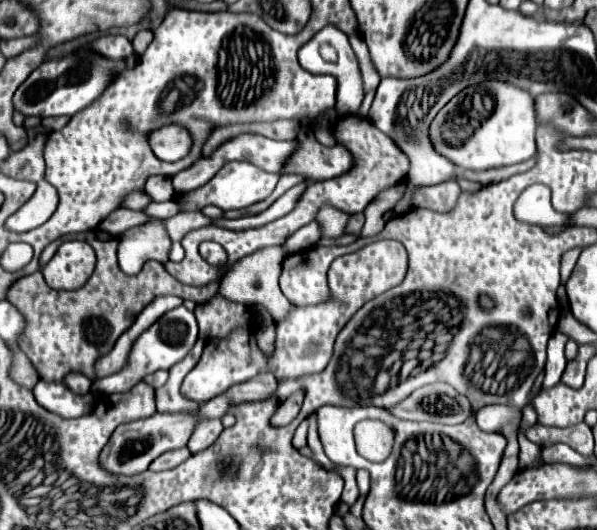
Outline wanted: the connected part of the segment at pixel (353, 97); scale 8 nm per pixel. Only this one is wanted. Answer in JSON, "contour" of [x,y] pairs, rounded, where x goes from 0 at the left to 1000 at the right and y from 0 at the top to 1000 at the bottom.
{"contour":[[[544,47],[518,81],[511,81],[501,96],[501,119],[508,130],[514,130],[518,138],[551,140],[564,145],[564,198],[561,209],[568,217],[585,217],[585,213],[598,213],[598,202],[608,191],[608,160],[601,153],[601,130],[598,130],[598,115],[595,115],[595,100],[581,77],[581,66],[564,55],[561,47]]]}

